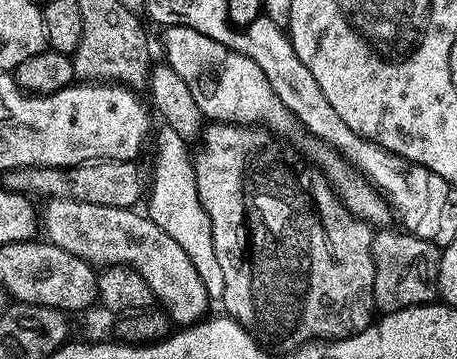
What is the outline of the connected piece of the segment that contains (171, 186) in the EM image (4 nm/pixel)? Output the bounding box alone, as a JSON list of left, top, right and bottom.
[148,128,224,299]

